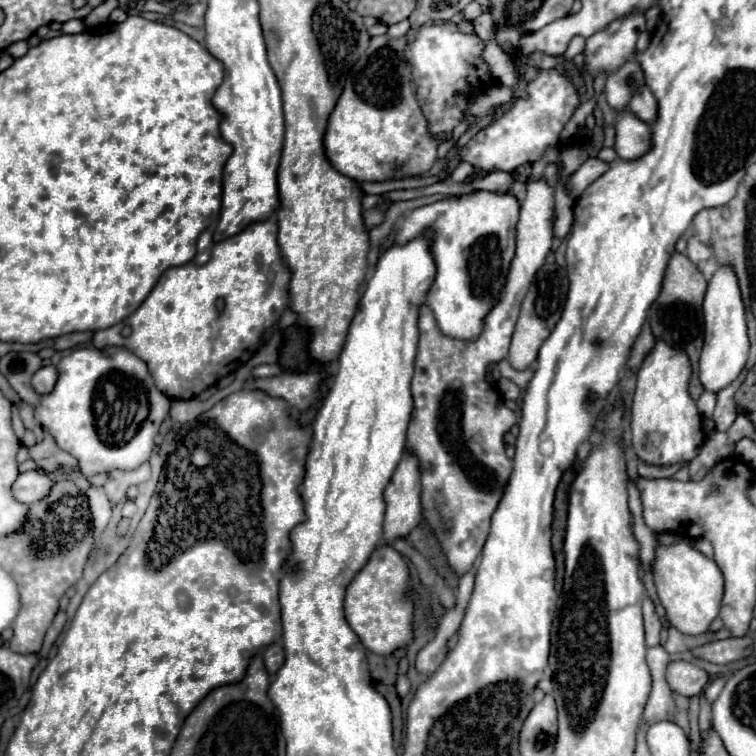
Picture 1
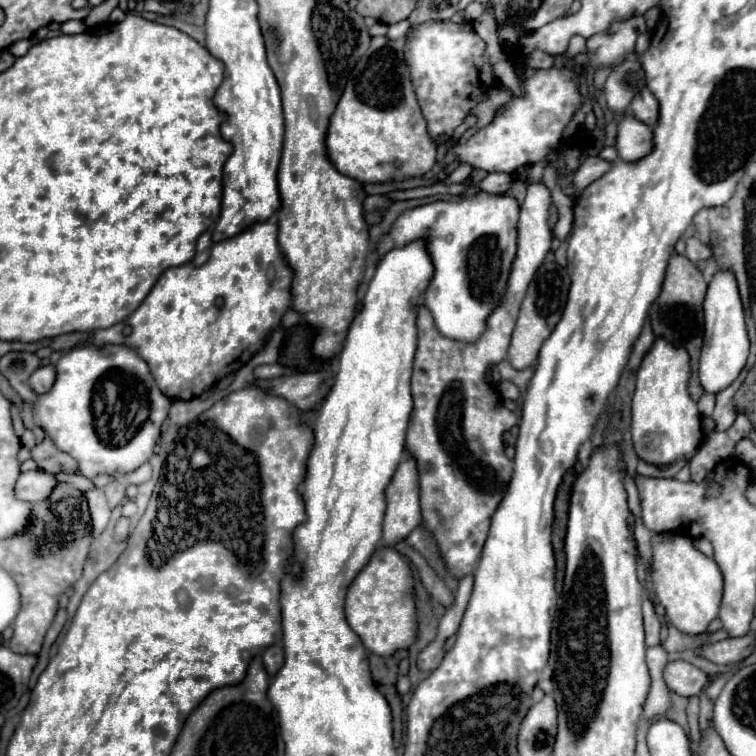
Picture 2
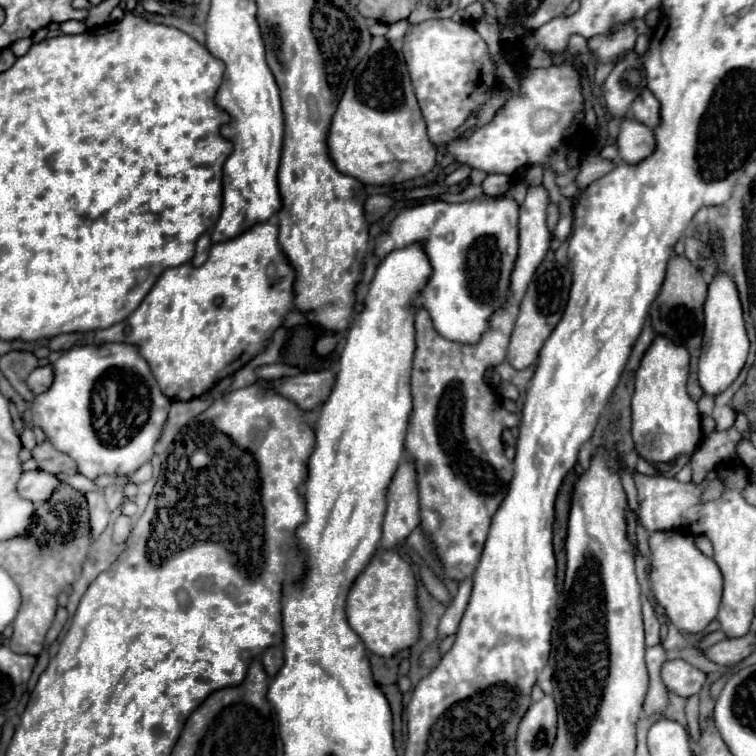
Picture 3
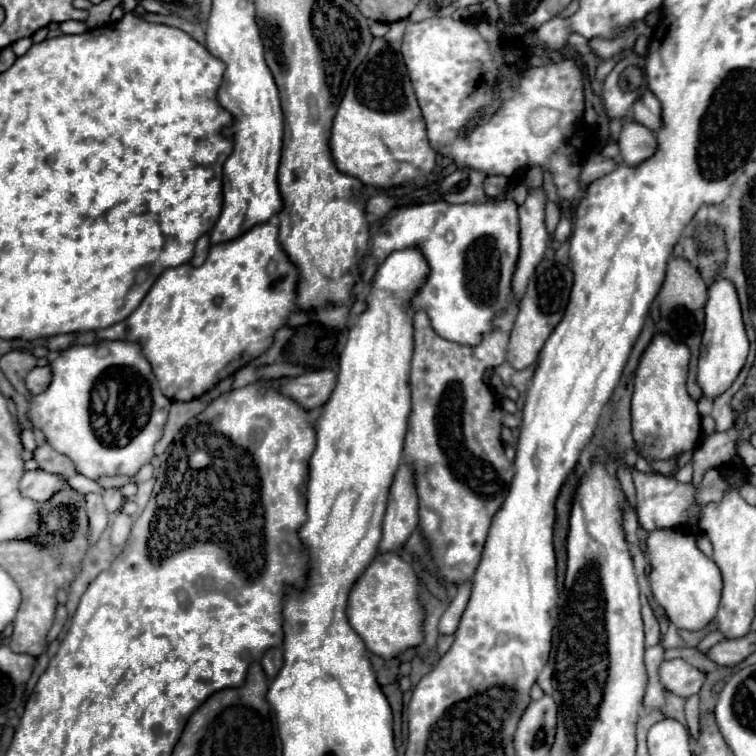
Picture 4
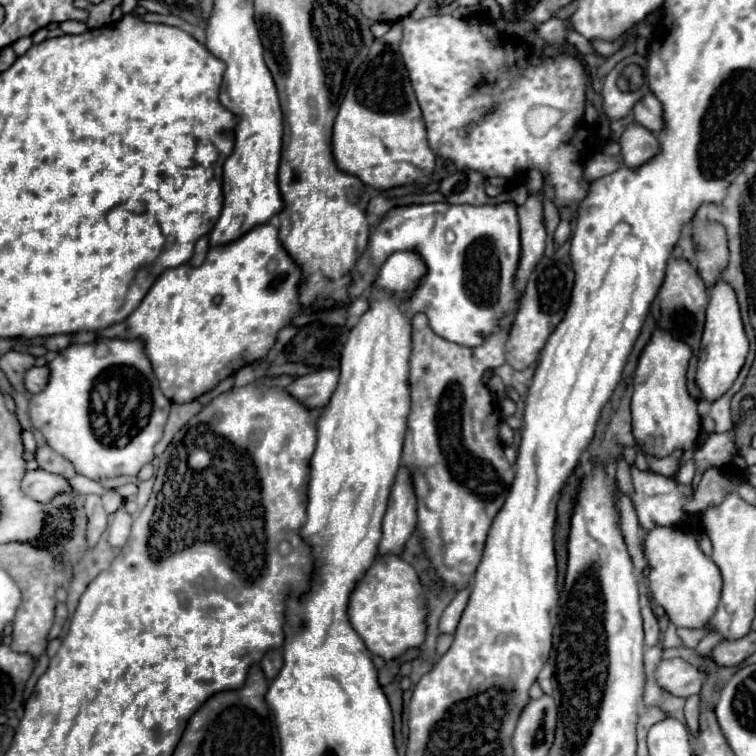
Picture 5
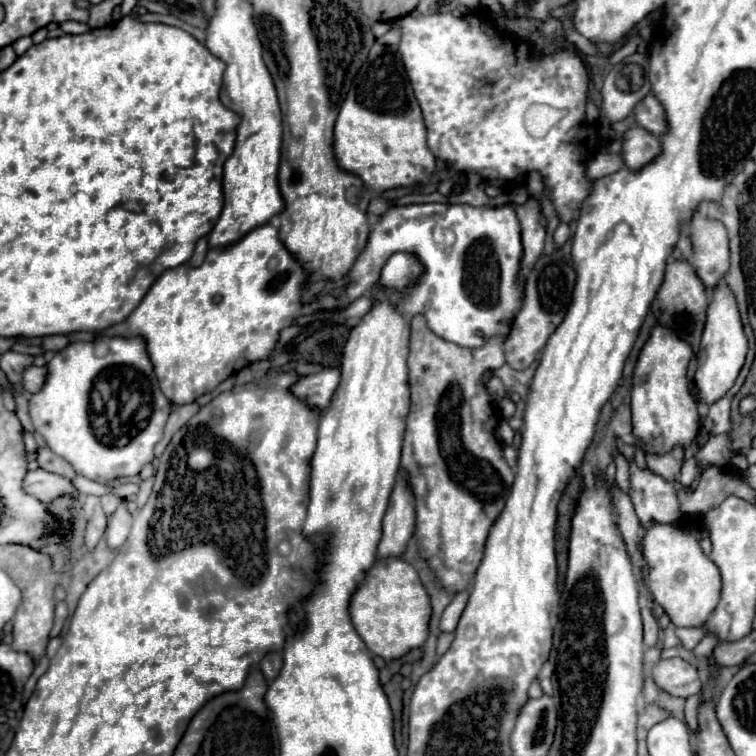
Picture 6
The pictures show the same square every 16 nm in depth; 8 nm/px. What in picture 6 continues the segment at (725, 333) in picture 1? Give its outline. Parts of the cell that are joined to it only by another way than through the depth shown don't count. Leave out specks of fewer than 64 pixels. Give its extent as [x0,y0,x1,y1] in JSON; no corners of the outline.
[696,282,748,402]

